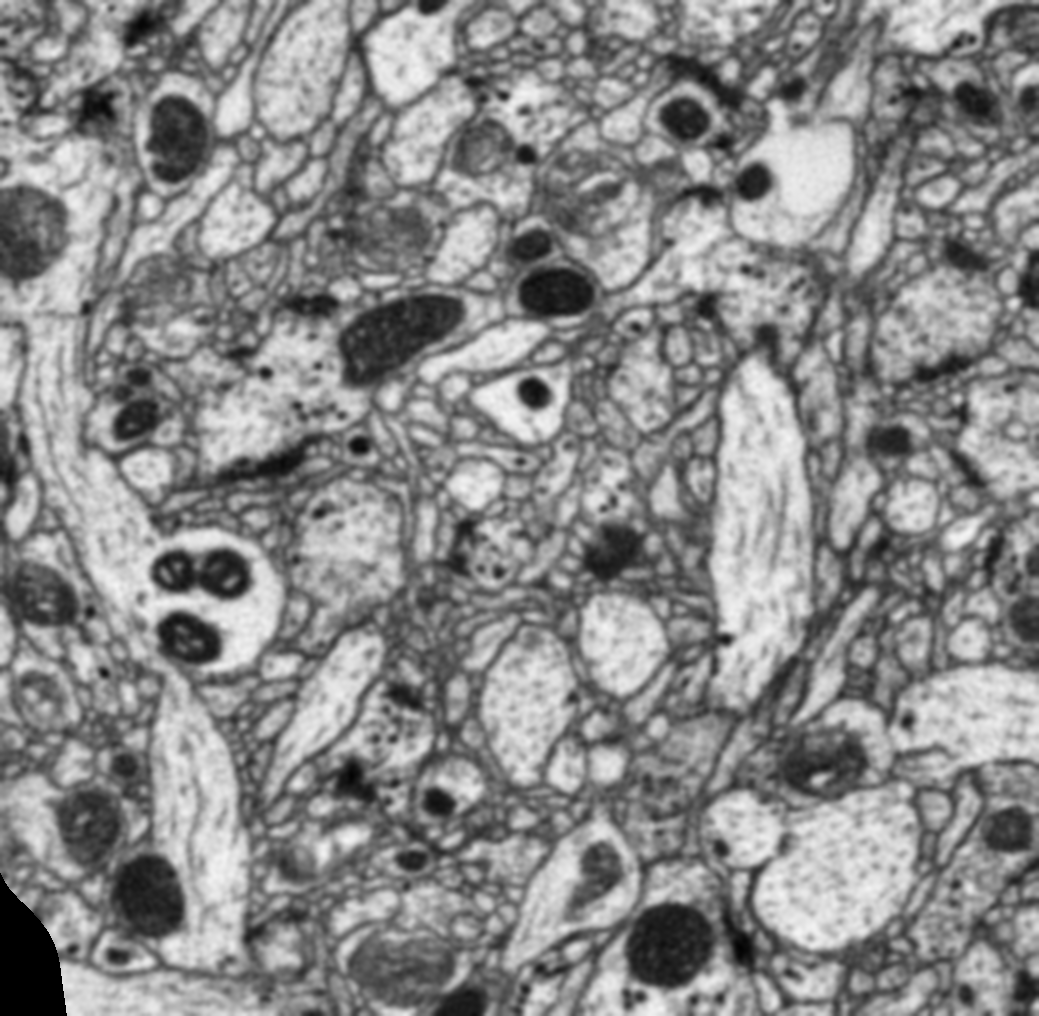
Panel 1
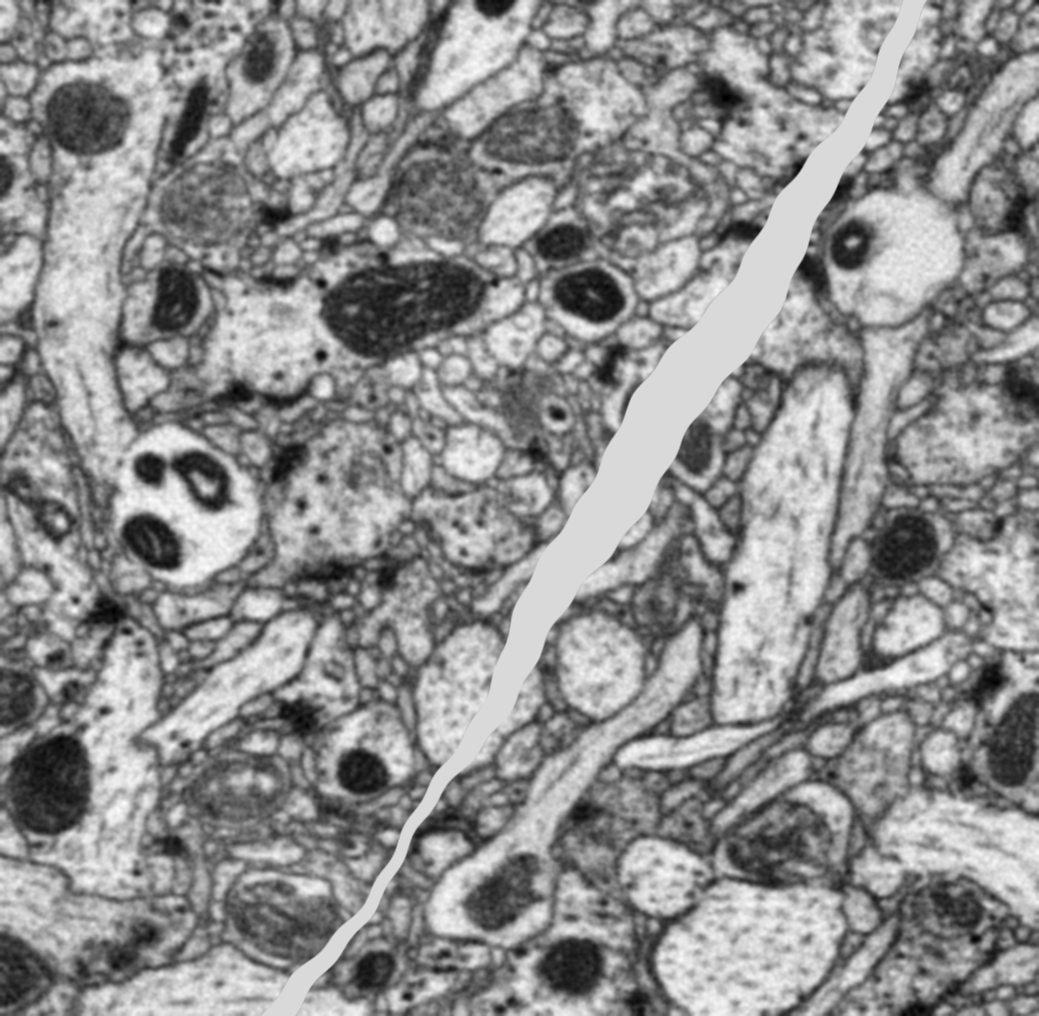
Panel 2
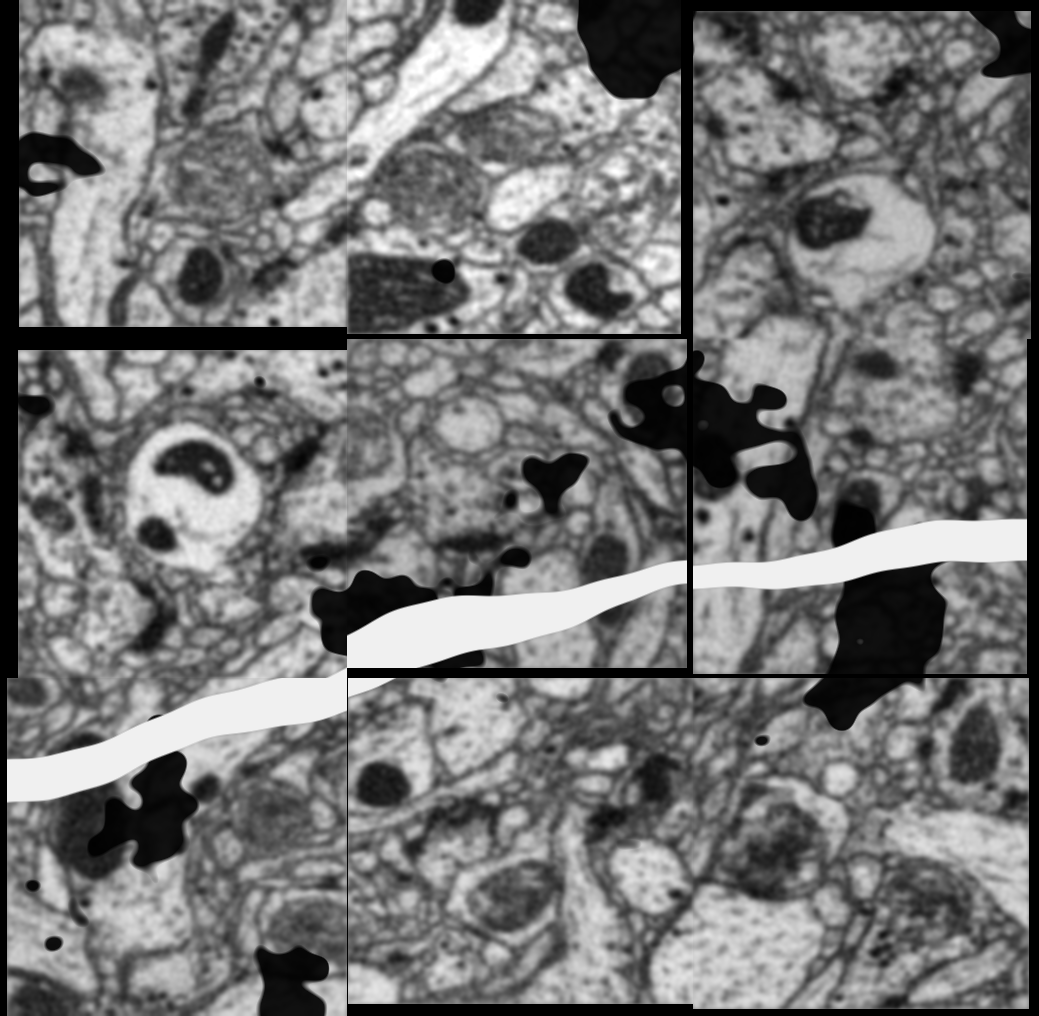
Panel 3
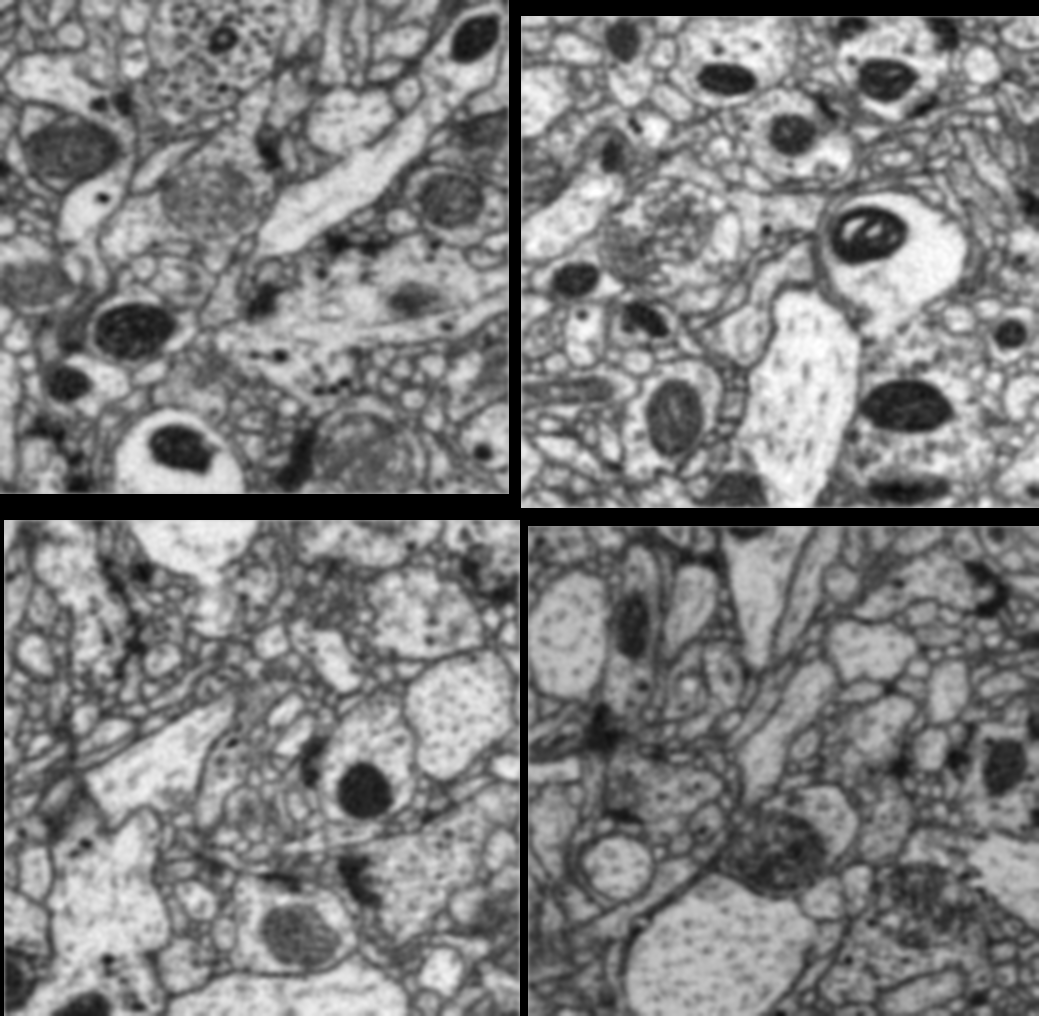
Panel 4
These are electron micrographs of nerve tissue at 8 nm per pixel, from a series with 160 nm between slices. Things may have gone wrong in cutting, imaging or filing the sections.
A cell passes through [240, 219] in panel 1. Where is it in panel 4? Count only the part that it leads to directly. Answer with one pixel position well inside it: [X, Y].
[345, 117]

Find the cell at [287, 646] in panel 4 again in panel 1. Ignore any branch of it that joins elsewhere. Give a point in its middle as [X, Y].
[278, 714]

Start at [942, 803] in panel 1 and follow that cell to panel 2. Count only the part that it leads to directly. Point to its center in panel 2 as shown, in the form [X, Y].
[864, 918]

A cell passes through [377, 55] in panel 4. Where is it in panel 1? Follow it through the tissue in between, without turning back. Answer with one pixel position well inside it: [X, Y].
[278, 162]

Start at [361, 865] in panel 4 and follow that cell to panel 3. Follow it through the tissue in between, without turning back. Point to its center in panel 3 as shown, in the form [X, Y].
[461, 835]

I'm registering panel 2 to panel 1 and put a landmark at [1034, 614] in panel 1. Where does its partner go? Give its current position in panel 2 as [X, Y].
[1013, 749]

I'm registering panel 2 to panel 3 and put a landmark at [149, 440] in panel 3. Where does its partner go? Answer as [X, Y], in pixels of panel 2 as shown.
[135, 436]

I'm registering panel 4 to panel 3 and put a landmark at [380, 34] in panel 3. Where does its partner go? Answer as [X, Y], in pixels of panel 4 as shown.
[399, 48]

